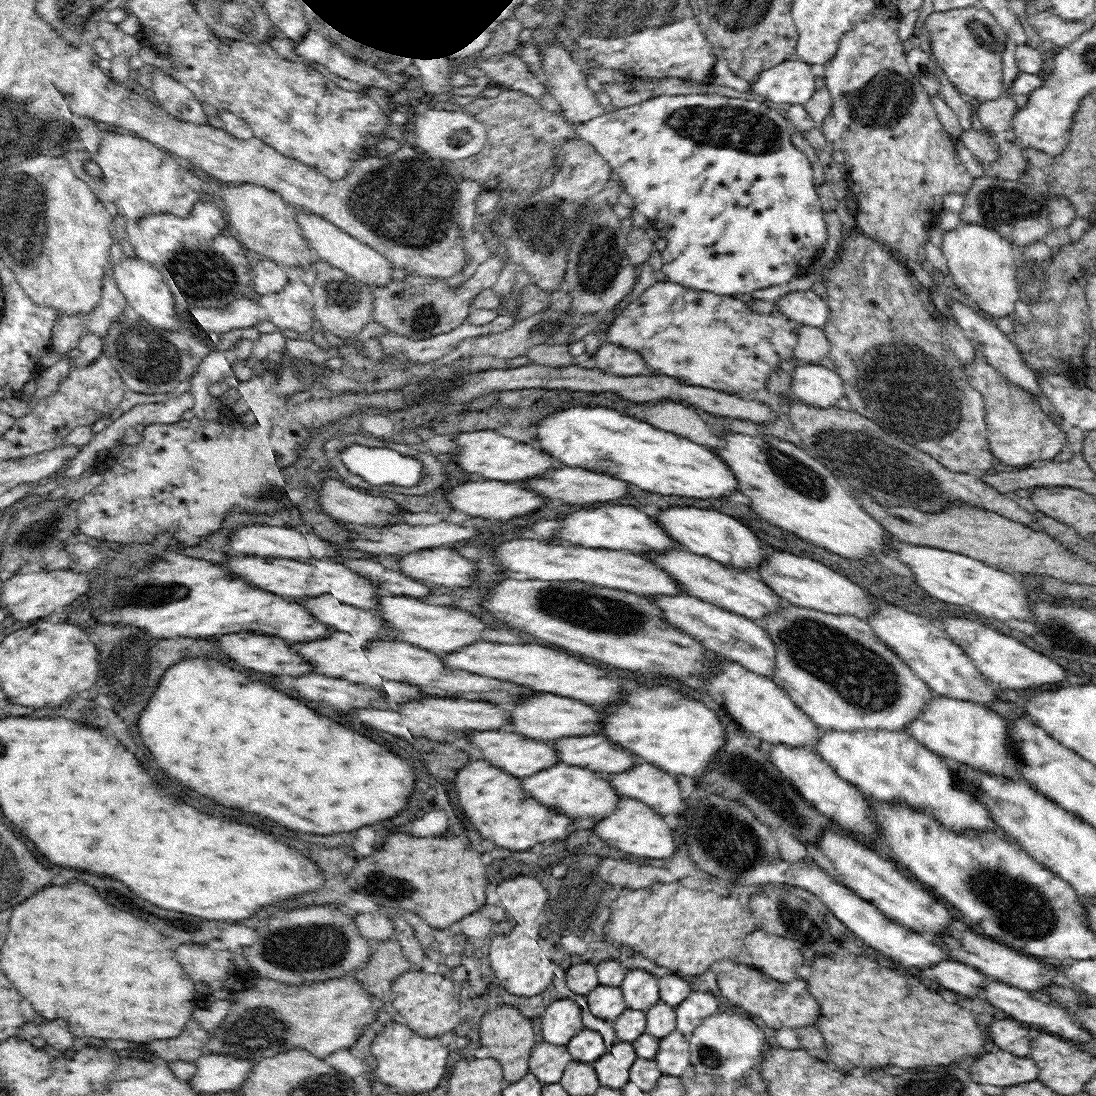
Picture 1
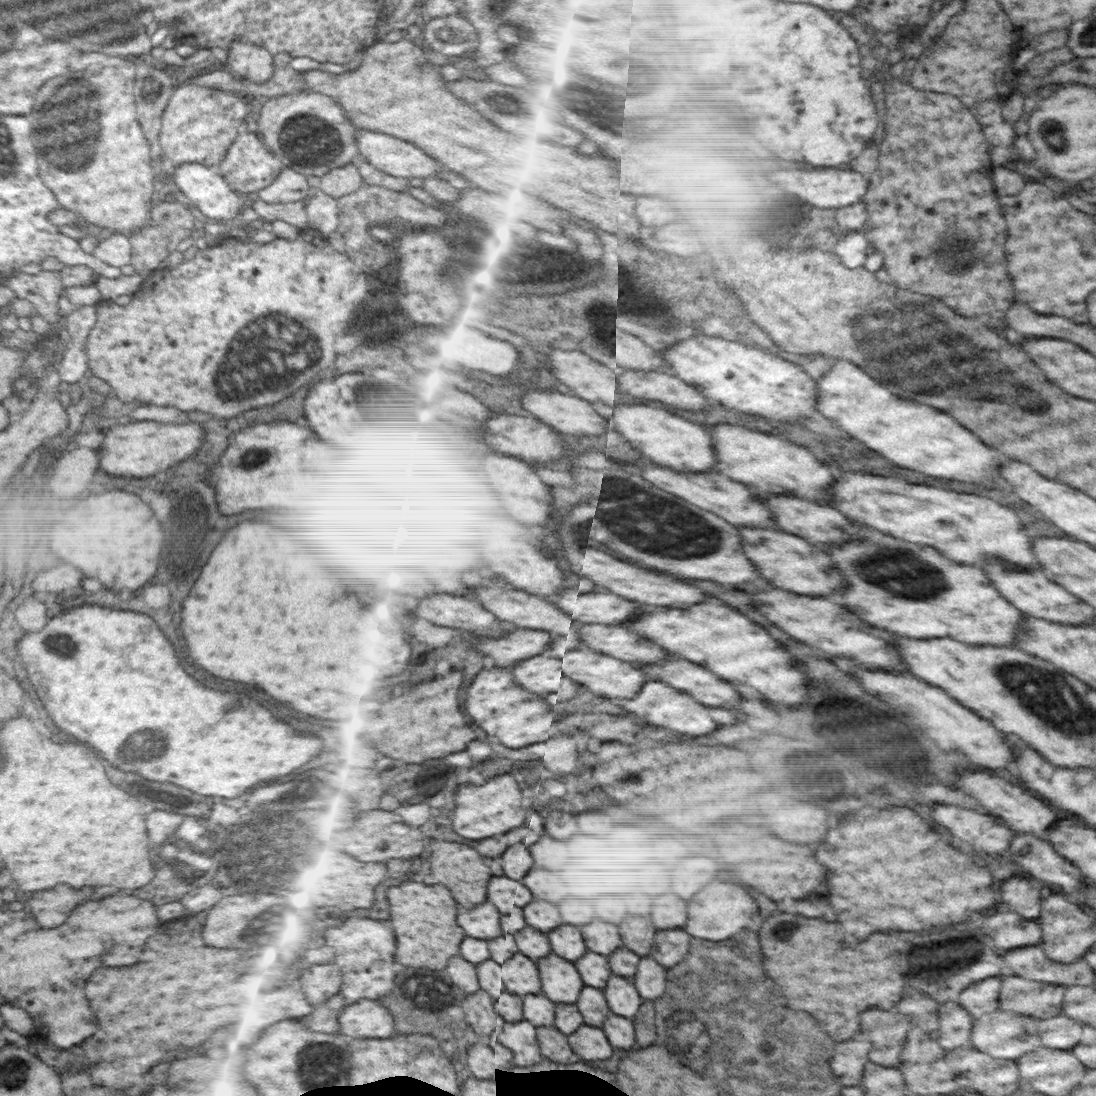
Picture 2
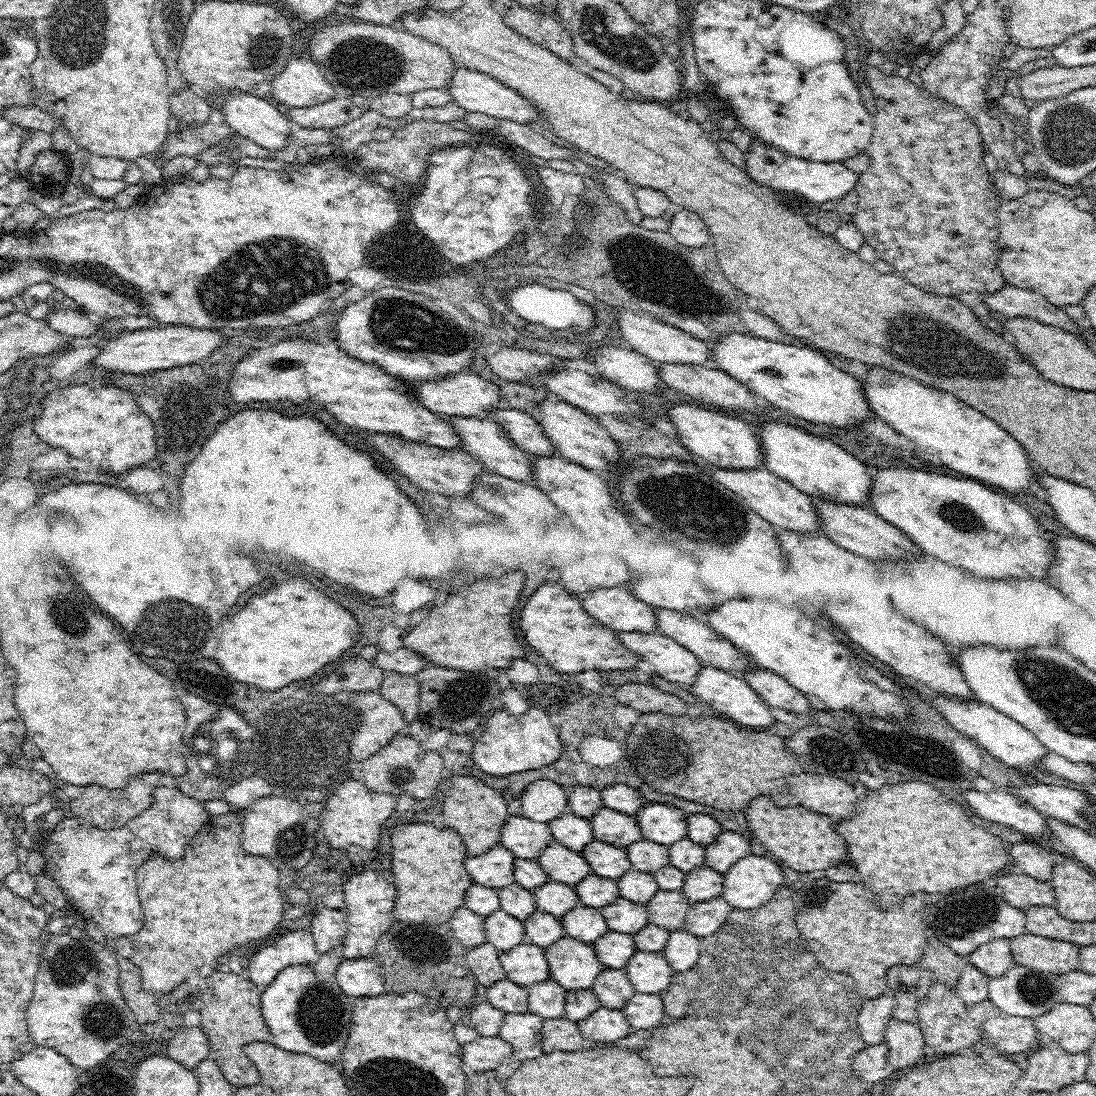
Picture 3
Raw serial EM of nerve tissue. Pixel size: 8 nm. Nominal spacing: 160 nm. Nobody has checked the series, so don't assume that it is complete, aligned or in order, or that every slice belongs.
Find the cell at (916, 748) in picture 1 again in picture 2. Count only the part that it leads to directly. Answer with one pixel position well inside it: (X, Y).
(1067, 723)

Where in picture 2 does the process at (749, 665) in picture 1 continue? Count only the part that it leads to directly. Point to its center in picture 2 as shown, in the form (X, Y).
(794, 564)

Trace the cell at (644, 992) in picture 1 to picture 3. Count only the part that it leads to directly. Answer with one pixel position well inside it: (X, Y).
(665, 825)

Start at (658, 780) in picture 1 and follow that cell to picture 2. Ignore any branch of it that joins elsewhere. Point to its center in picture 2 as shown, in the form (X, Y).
(692, 678)

